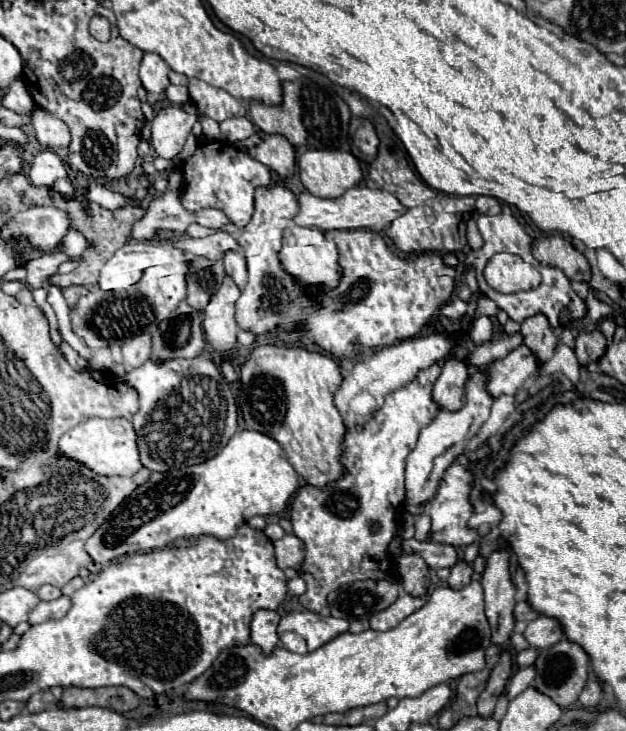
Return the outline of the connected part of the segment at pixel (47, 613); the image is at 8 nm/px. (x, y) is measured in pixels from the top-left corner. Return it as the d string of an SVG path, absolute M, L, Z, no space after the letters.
M66 595L54 599L54 601L40 601L32 609L28 623L36 625L36 623L50 621L50 619L62 619L66 615L66 611L70 611L70 597L66 597Z

